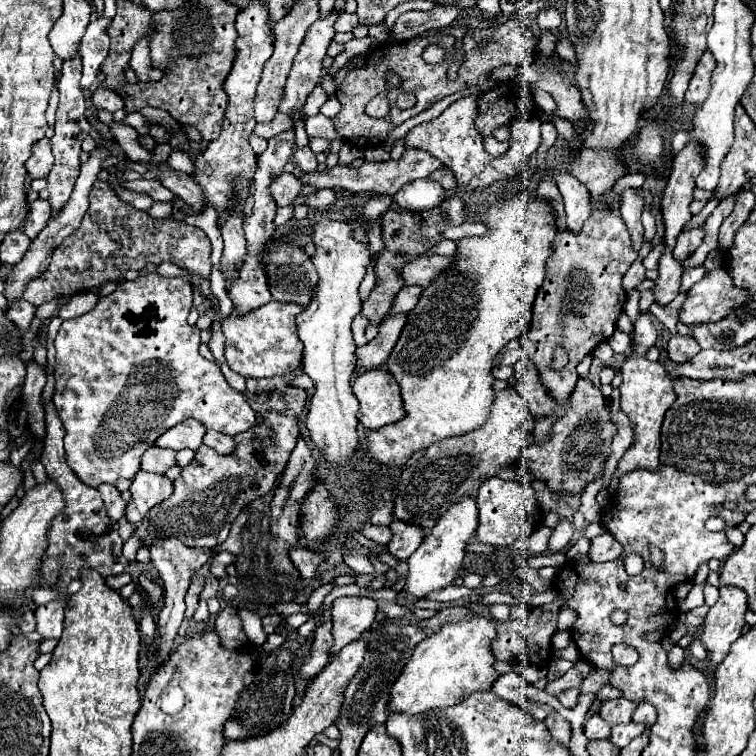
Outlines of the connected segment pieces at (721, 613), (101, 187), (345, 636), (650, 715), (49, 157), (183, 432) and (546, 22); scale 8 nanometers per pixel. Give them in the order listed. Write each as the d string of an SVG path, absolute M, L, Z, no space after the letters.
M721 587L719 591L721 597L707 613L701 631L701 643L707 649L711 669L723 661L731 643L741 635L745 625L743 615L747 611L747 593L735 587Z
M97 179L89 193L89 209L81 227L55 249L49 269L27 285L23 299L39 307L55 299L55 295L71 297L81 291L97 289L105 281L119 279L125 271L139 271L149 263L159 265L163 261L171 261L201 277L209 277L213 267L211 241L199 227L191 227L175 219L153 219L145 211L137 211L123 203L109 183Z
M341 597L335 599L333 607L333 647L331 647L331 655L335 657L345 645L357 641L365 631L369 631L375 623L375 613L377 613L377 603L371 597Z
M639 703L631 721L635 723L643 723L647 727L651 727L655 721L657 721L657 713L655 713L655 707L651 703Z
M41 139L39 143L35 143L33 155L29 157L29 161L25 163L27 173L31 179L43 179L47 177L47 173L51 171L53 165L53 153L51 153L51 141L49 139Z
M183 421L175 425L175 429L167 429L157 441L157 447L167 447L167 449L193 449L197 451L201 447L201 439L205 435L205 427L195 423L195 421Z
M551 7L551 9L543 9L539 15L537 15L537 25L545 31L555 31L559 25L561 25L561 13Z

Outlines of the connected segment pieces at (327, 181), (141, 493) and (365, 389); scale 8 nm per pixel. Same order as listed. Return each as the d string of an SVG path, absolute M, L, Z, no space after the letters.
M407 149L399 161L391 159L391 161L381 161L381 163L363 163L359 169L335 165L331 169L321 171L321 173L317 173L317 171L315 173L301 173L299 181L301 181L301 185L311 185L317 189L341 187L351 193L377 193L377 195L393 197L405 183L415 181L415 179L425 179L425 177L429 177L429 173L433 173L439 167L441 167L441 163L435 157L431 157L419 149Z
M139 471L131 483L131 501L125 507L125 517L129 523L139 523L151 507L165 501L171 495L171 481L165 475Z
M385 369L359 373L353 383L353 393L361 405L357 419L365 429L381 429L405 417L399 385Z

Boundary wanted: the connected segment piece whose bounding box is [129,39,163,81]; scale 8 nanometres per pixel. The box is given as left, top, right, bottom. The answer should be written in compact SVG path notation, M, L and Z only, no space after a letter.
M147 39L139 41L133 49L133 57L131 57L131 69L137 73L139 81L159 81L159 77L163 75L159 69L153 67L151 63L151 55L149 55L149 45Z

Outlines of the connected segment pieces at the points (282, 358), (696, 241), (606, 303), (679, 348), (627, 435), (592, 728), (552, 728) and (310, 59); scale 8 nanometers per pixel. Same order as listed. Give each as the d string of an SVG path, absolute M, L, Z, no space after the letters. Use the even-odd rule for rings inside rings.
M271 301L269 305L263 305L263 309L257 309L247 317L239 317L235 313L225 317L223 335L227 339L225 345L227 365L235 373L243 375L245 379L275 377L275 375L287 375L295 371L303 361L303 343L295 333L295 317L301 311L303 307L299 305Z
M693 227L693 229L683 231L683 233L677 237L675 257L677 257L679 261L685 261L685 259L703 243L703 237L705 237L703 227Z
M595 209L595 213L591 213L583 223L579 235L559 231L555 237L555 251L547 259L547 277L537 293L531 325L521 337L521 349L531 357L541 373L543 385L561 405L559 415L565 413L571 389L579 379L575 371L577 363L615 331L615 321L627 299L621 279L635 259L637 251L631 249L631 239L627 237L623 219L607 209ZM559 343L563 343L569 363L565 369L553 371L551 359Z
M675 335L671 337L669 341L669 347L667 347L667 353L669 353L669 359L675 361L675 363L687 363L691 357L695 357L699 353L699 345L695 345L695 339L693 337L683 337L683 335Z
M613 389L611 399L609 399L609 405L611 405L611 415L613 415L613 419L617 421L619 431L617 431L617 435L615 435L615 439L613 439L613 445L611 445L613 455L611 455L611 459L607 461L601 490L608 489L611 481L611 473L615 473L615 469L617 469L617 467L615 467L617 461L621 459L621 455L623 455L623 453L631 447L631 443L633 443L633 431L631 431L631 427L629 427L629 419L627 419L627 415L625 415L625 413L621 411L621 407L619 407L619 389Z
M591 715L583 731L587 739L607 739L611 733L611 725L607 725L607 721L603 721L599 715Z
M553 719L553 721L545 721L549 733L555 737L555 741L559 745L563 745L565 749L569 749L569 739L571 739L571 725L569 721L563 719Z
M333 11L329 17L317 19L309 27L309 31L303 39L303 45L301 45L299 53L295 55L293 67L289 71L279 111L287 113L287 115L291 115L295 109L301 111L307 95L313 91L315 85L321 83L321 77L323 77L321 61L327 53L329 43L333 41L333 35L335 35L333 23L335 21L337 21L337 13Z

